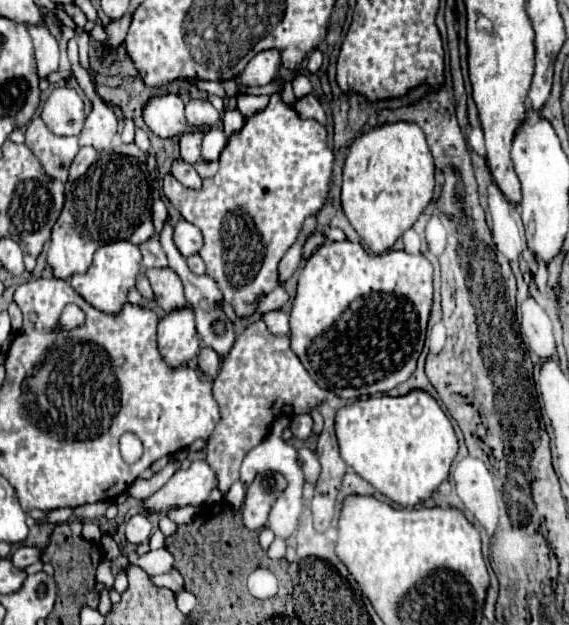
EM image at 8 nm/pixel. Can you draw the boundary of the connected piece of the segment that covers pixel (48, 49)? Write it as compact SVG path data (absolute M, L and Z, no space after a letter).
M25 24L25 28L35 44L35 60L37 60L39 76L43 78L55 72L59 66L59 44L53 38L53 34L39 24Z

